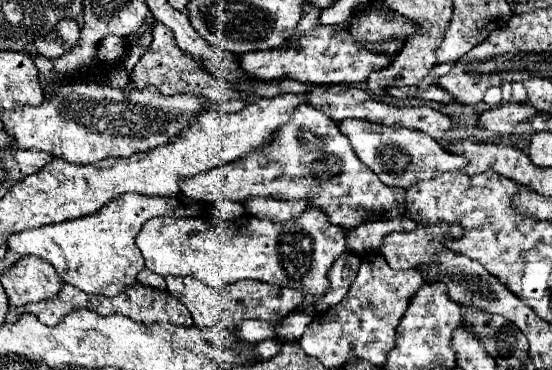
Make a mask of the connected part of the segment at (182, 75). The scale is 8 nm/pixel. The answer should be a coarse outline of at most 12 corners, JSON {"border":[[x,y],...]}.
{"border":[[170,28],[130,72],[130,86],[204,98],[208,110],[238,112],[240,92],[176,48]]}

